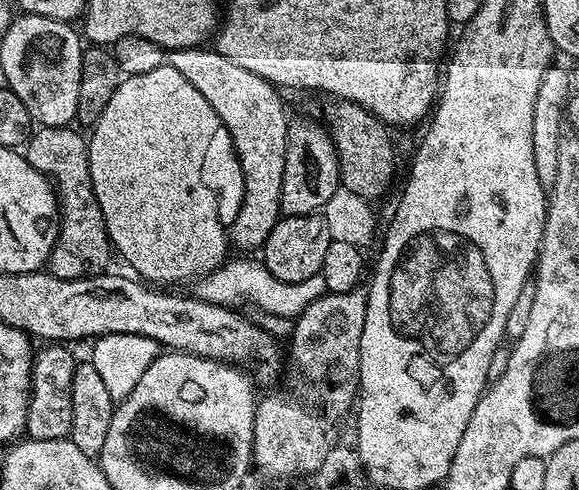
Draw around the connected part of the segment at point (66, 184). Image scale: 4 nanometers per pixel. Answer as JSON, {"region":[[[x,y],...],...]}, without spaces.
{"region":[[[42,126],[36,127],[32,131],[26,145],[25,145],[25,155],[27,160],[32,166],[35,167],[41,174],[45,174],[47,179],[51,181],[55,186],[55,196],[59,200],[59,233],[55,239],[55,245],[51,251],[51,257],[47,259],[46,267],[49,269],[52,276],[57,278],[65,278],[66,280],[80,280],[81,278],[89,278],[90,276],[101,276],[108,271],[107,268],[111,264],[111,256],[113,260],[113,249],[111,247],[111,239],[109,234],[105,230],[105,218],[101,214],[101,206],[97,206],[97,194],[93,194],[93,178],[89,176],[89,154],[87,153],[87,142],[88,137],[83,136],[79,132],[74,132],[74,127],[68,126],[65,128],[45,128]]]}

